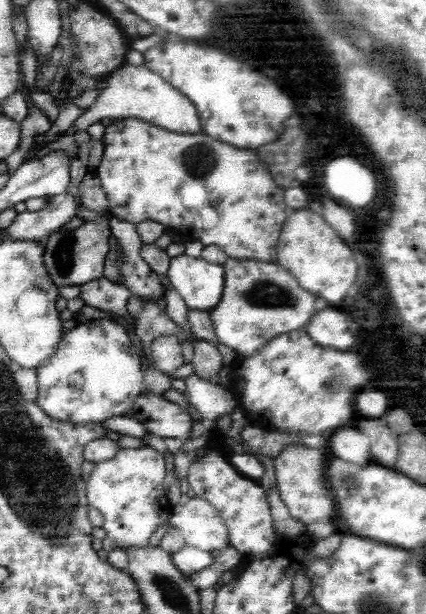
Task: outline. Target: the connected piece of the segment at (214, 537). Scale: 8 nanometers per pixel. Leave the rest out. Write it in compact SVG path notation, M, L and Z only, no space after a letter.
M192 496L183 506L172 506L168 513L169 523L183 533L187 545L209 553L230 546L222 517L209 501L199 496Z

